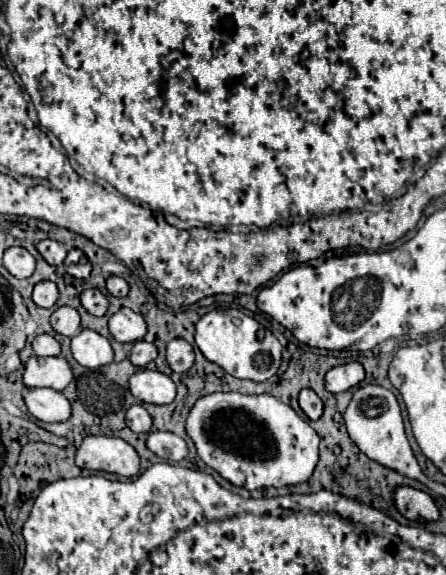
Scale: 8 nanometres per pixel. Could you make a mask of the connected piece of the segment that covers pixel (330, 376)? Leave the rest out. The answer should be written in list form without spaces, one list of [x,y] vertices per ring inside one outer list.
[[[356,361],[332,367],[326,373],[326,389],[330,393],[348,391],[348,389],[360,385],[362,381],[364,381],[364,367],[362,367],[362,363],[356,363]]]

